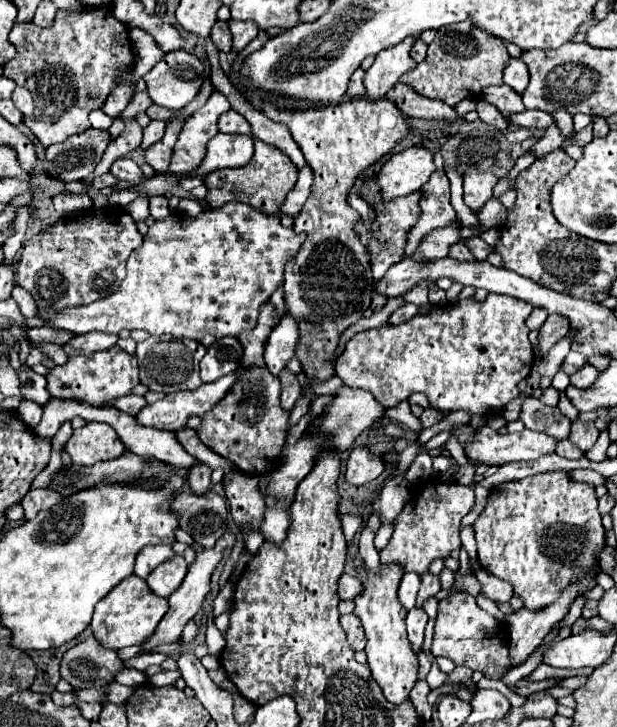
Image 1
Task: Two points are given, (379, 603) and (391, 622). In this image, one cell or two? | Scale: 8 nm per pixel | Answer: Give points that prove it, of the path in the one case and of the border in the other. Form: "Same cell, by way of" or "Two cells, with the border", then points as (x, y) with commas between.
Same cell, by way of (381, 614)

